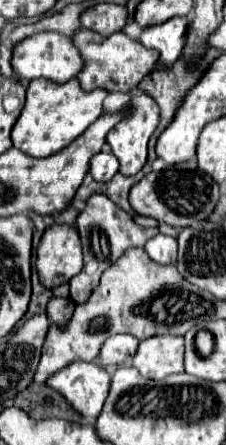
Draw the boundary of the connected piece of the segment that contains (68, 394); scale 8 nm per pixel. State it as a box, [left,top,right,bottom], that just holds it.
[47,362,111,418]

